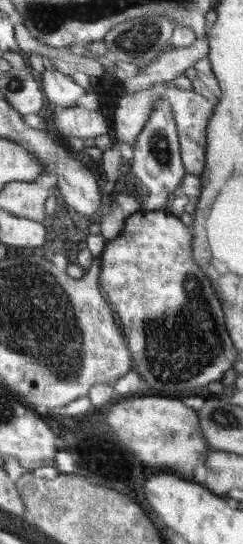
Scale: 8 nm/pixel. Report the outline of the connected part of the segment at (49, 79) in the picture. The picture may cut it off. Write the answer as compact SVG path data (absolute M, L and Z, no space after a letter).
M46 69L37 77L40 80L42 90L47 95L47 99L54 105L61 108L77 106L76 101L80 96L91 91L90 88L79 86L71 74L64 74L56 69Z

